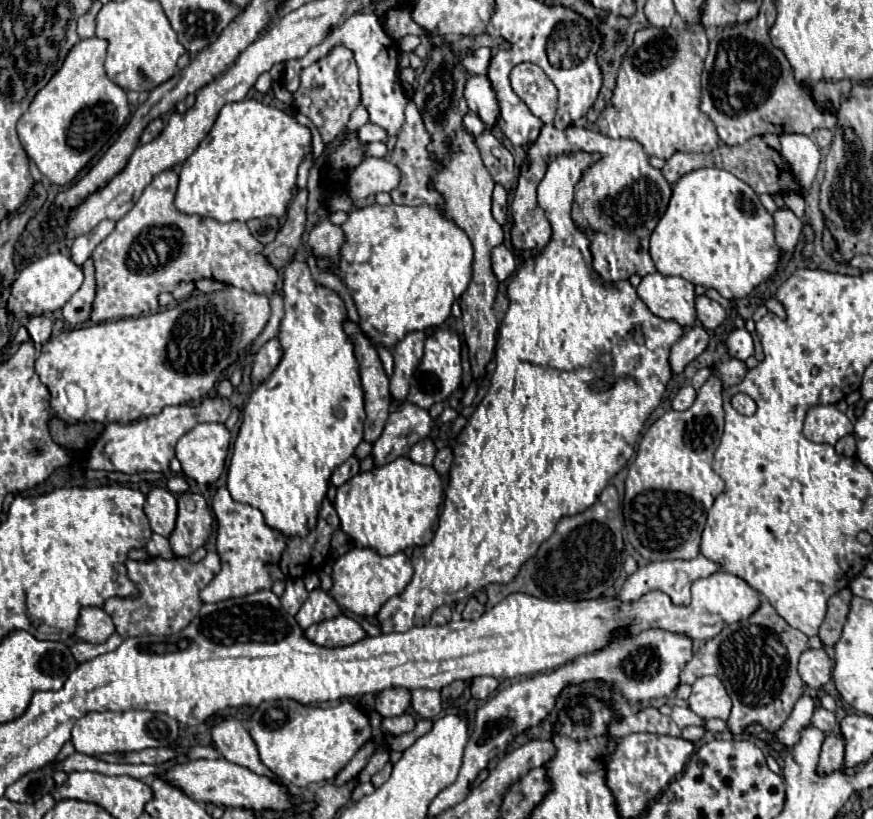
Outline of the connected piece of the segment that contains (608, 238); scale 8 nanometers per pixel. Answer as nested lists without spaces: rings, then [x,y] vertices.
[[[534,63],[516,65],[510,73],[510,81],[512,81],[512,89],[528,105],[528,109],[544,121],[538,141],[528,149],[530,169],[520,175],[518,187],[514,191],[512,245],[520,249],[524,257],[530,257],[550,241],[552,235],[550,223],[544,217],[544,211],[536,203],[536,187],[544,177],[548,161],[566,151],[598,151],[602,159],[594,163],[584,173],[582,181],[576,185],[576,197],[572,209],[572,217],[576,225],[582,227],[592,237],[590,251],[592,251],[594,271],[608,281],[630,279],[632,275],[644,277],[654,273],[656,267],[648,253],[648,239],[652,235],[652,229],[664,215],[664,209],[668,207],[668,197],[672,197],[672,185],[666,181],[660,169],[654,169],[650,165],[644,147],[638,141],[610,139],[582,127],[568,127],[564,131],[556,129],[552,125],[552,119],[556,111],[558,91],[554,83],[546,77],[546,73]]]

